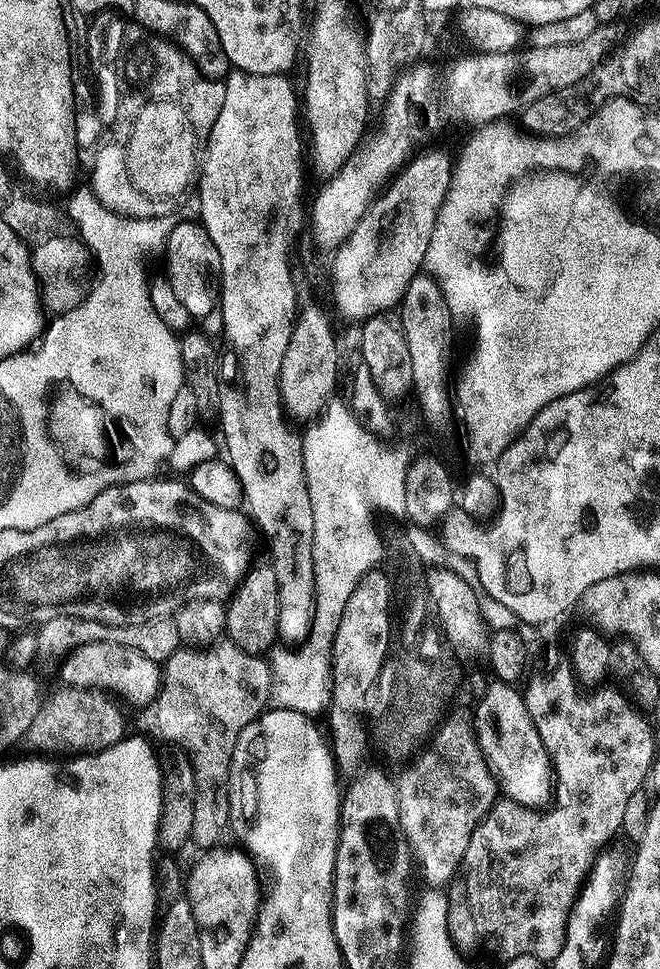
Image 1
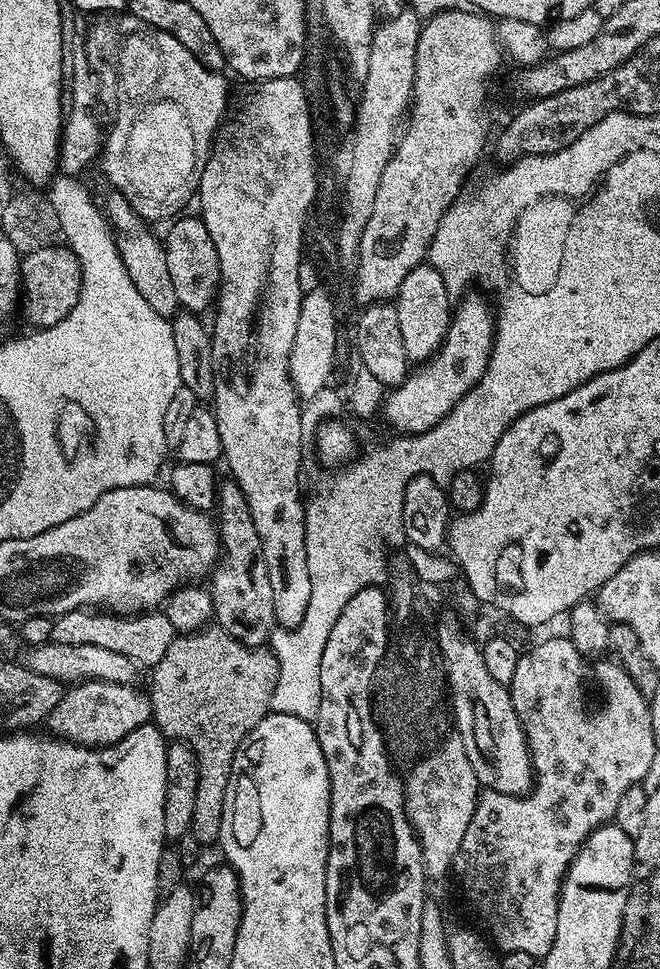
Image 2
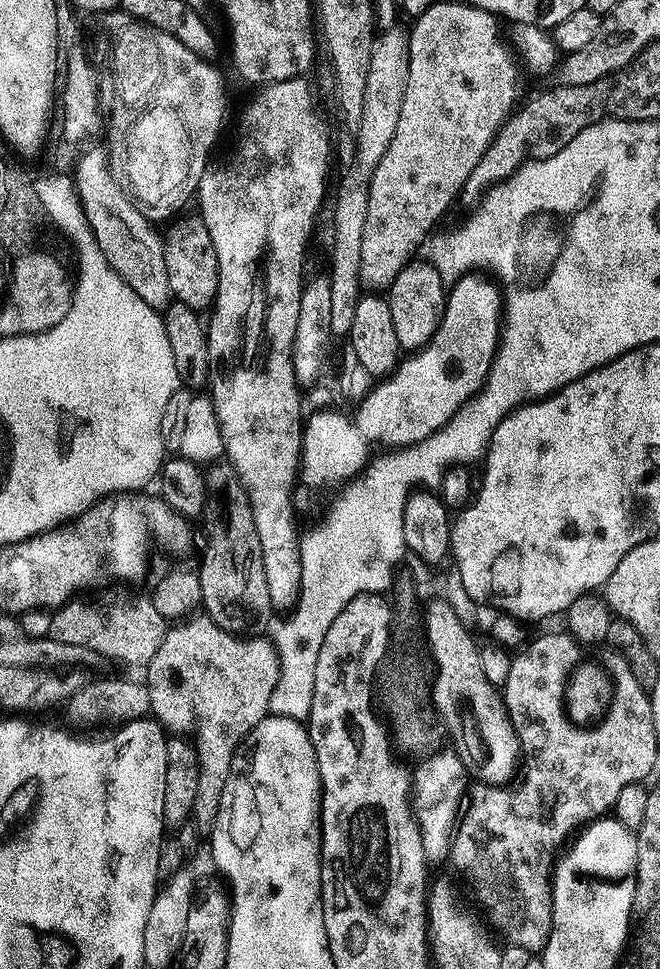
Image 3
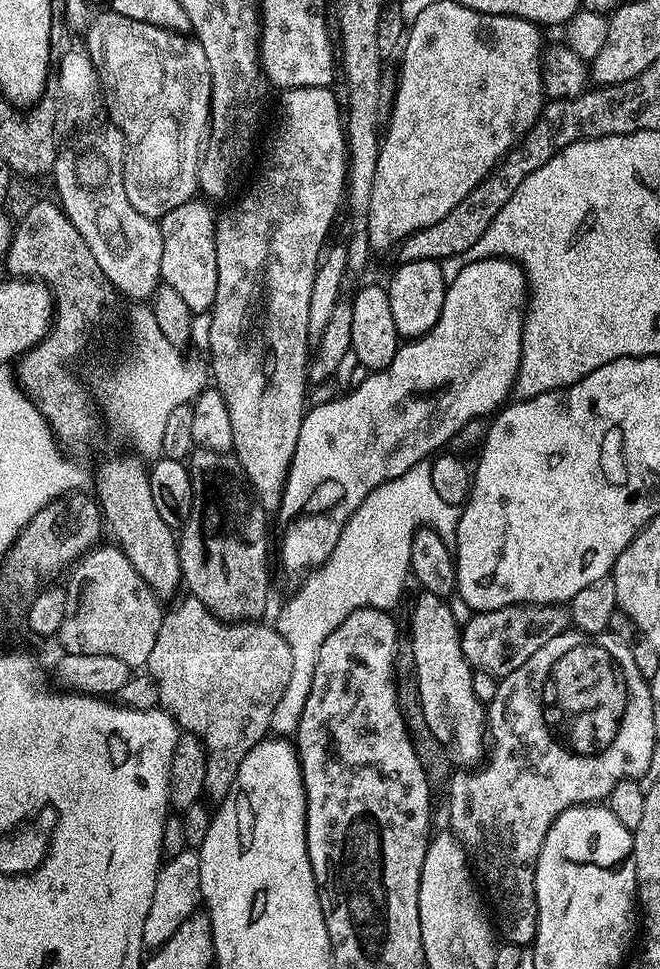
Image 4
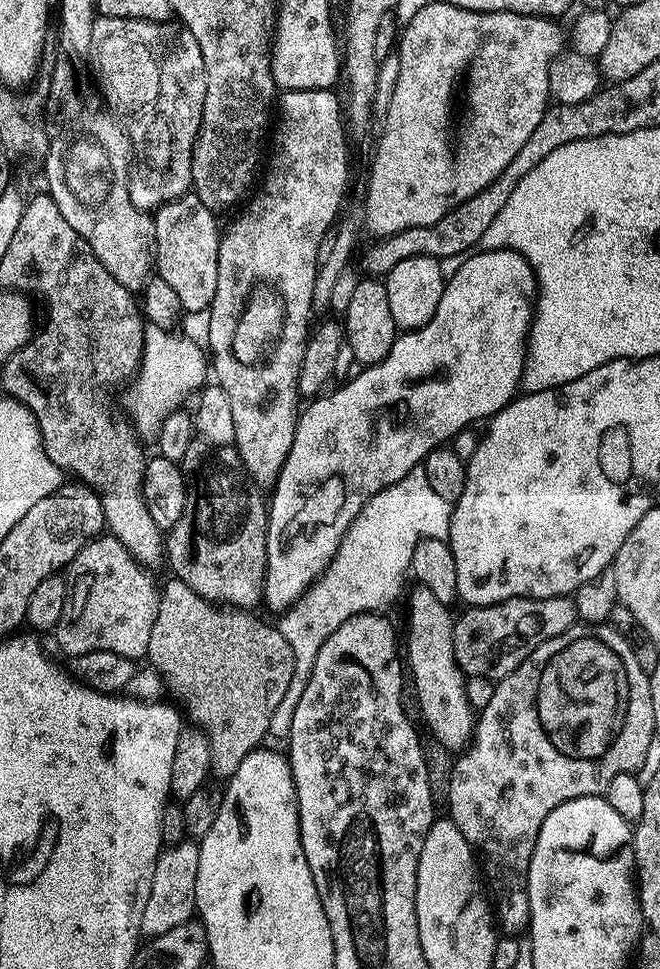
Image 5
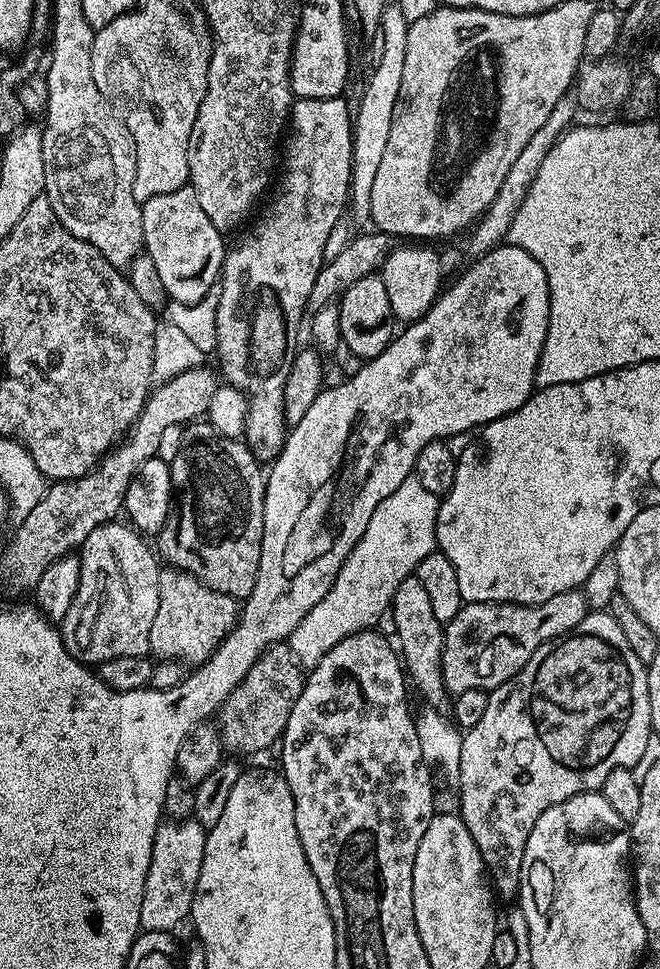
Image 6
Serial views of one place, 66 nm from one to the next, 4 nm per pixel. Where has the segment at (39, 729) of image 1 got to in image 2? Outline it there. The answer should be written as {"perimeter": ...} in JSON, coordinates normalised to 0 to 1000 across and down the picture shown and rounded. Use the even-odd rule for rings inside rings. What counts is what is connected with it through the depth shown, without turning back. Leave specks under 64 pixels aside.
{"perimeter":[[[159,702],[115,704],[98,713],[97,719],[71,735],[70,747],[80,761],[130,772],[162,772],[191,762],[205,751],[230,743],[230,720],[223,713],[211,714],[200,706]]]}

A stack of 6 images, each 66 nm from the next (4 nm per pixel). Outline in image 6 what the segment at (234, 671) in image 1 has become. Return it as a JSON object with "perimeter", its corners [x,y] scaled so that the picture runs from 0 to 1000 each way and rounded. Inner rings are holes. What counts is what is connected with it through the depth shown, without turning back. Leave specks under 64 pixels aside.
{"perimeter":[[[250,585],[239,601],[239,634],[233,634],[233,642],[227,646],[227,673],[232,678],[270,681],[280,687],[295,687],[314,682],[318,675],[326,674],[342,653],[358,643],[365,624],[359,616],[344,615],[335,611],[318,609],[300,598],[279,590],[274,586]],[[426,663],[394,676],[391,683],[379,687],[373,700],[367,700],[358,710],[330,731],[333,765],[347,777],[388,776],[420,767],[430,759],[430,750],[439,741],[442,725],[461,710],[462,690],[456,689],[447,675],[435,664]]]}

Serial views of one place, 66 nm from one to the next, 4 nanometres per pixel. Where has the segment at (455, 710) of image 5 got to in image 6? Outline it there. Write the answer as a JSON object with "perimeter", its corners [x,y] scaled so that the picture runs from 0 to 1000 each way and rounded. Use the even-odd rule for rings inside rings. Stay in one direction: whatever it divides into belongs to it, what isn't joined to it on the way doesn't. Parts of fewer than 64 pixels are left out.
{"perimeter":[[[629,592],[618,594],[606,602],[594,617],[591,640],[600,647],[598,659],[603,662],[603,673],[617,697],[630,705],[630,710],[644,718],[650,728],[667,729],[676,719],[673,692],[667,690],[667,680],[673,670],[674,645],[658,638],[658,628],[652,625],[652,613],[645,613],[645,605],[633,601]]]}

